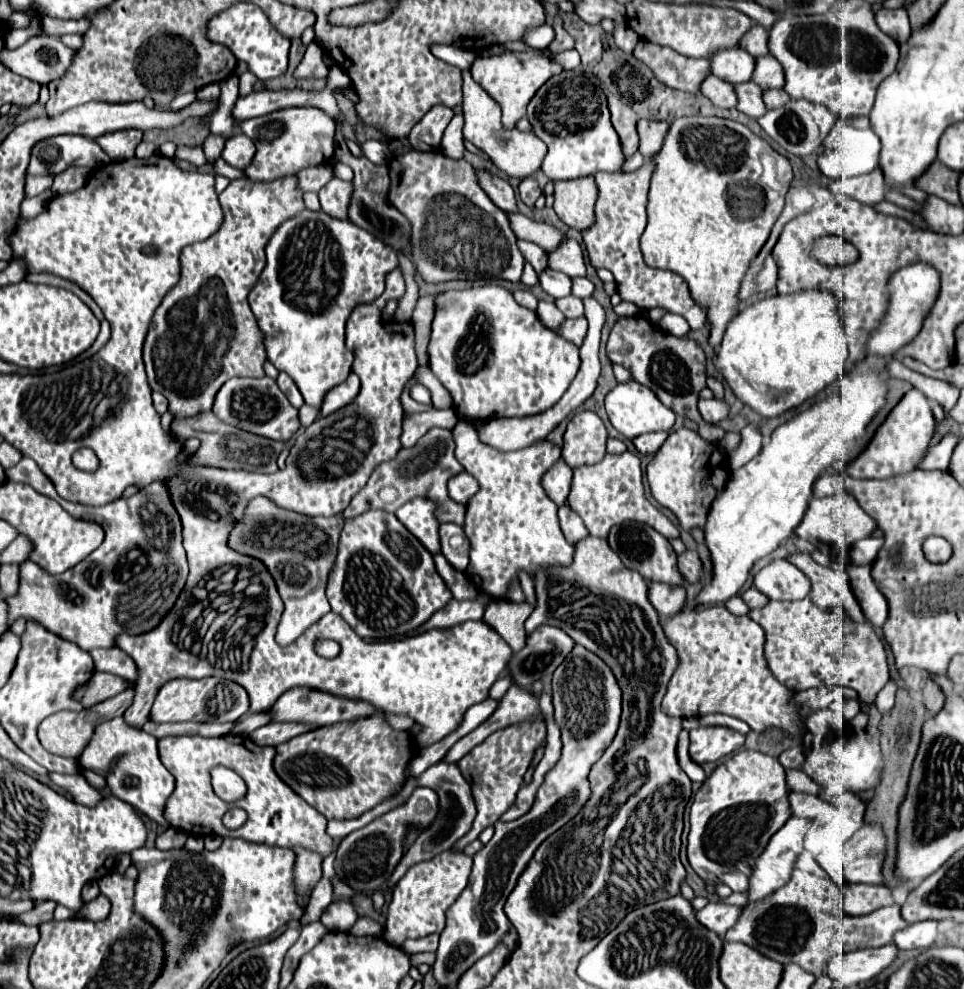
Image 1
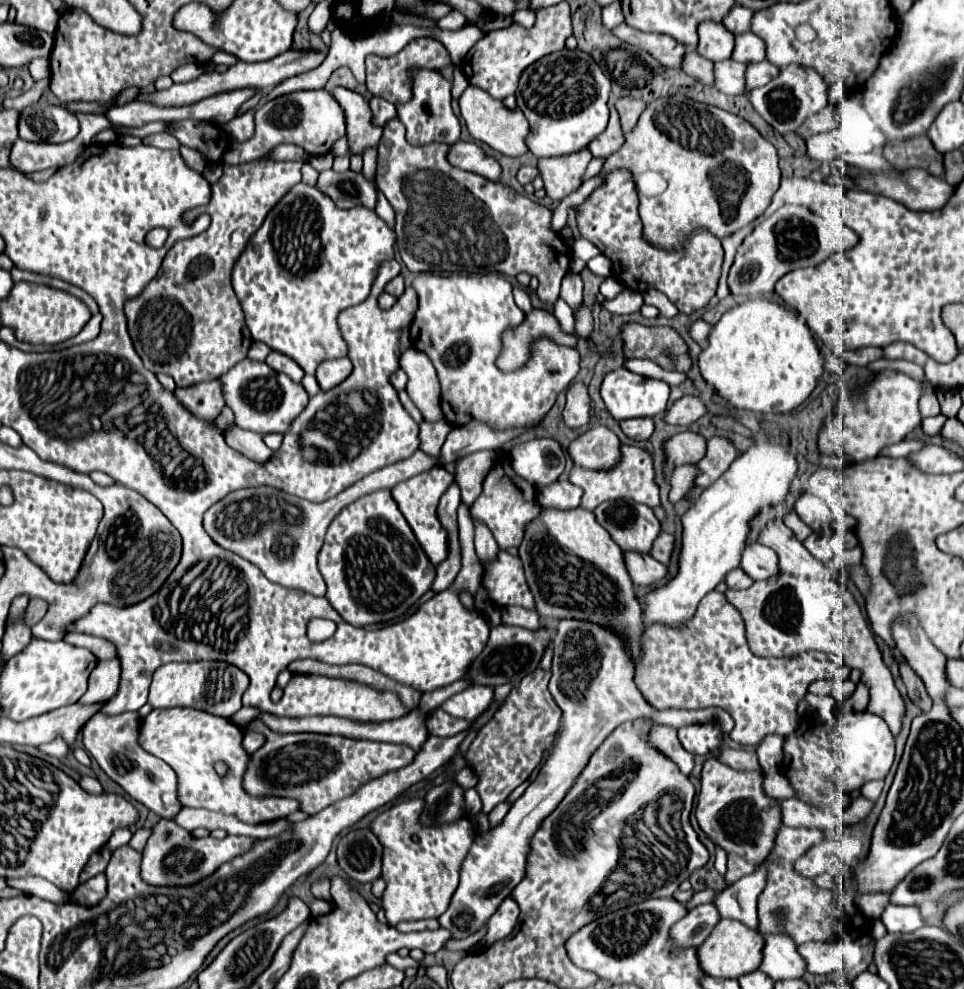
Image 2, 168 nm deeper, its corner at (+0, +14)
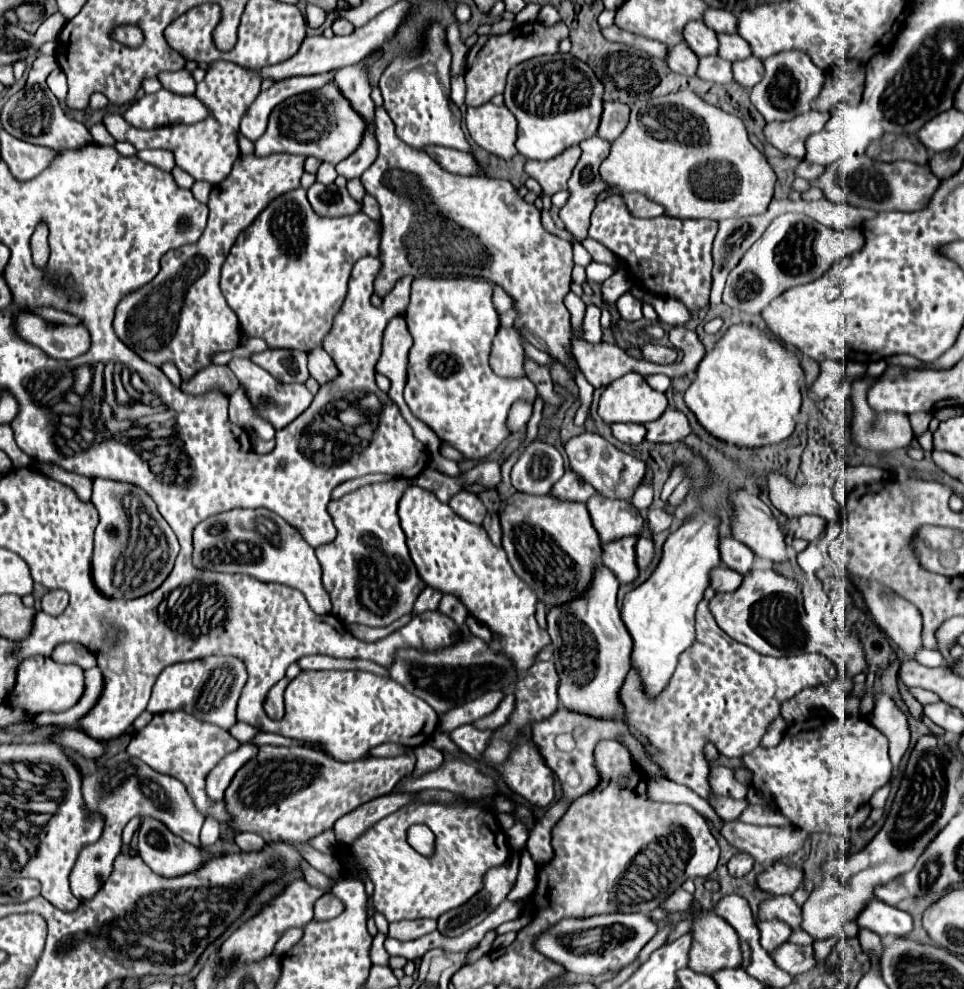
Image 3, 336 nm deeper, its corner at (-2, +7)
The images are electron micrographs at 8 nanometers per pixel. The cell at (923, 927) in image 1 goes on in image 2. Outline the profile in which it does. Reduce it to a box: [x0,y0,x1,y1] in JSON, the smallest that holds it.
[881,905,925,933]

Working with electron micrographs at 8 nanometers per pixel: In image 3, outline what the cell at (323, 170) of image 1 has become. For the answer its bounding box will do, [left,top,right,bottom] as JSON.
[317,162,337,184]

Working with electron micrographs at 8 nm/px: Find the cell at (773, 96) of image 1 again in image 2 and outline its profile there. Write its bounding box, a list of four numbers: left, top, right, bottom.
[747,61,779,89]

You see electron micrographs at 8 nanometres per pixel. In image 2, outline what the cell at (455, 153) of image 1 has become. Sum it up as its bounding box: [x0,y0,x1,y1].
[451,66,469,100]

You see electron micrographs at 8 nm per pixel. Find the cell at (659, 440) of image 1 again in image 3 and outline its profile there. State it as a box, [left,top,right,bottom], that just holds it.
[611,424,645,444]

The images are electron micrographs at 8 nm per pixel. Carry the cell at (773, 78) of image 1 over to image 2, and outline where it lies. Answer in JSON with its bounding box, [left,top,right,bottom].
[733,33,765,65]

